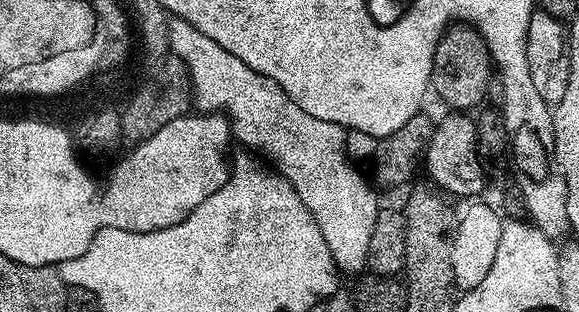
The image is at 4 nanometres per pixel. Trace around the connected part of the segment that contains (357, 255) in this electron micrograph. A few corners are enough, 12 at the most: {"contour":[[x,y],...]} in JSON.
{"contour":[[171,18],[194,107],[290,182],[340,273],[381,203],[348,129]]}

